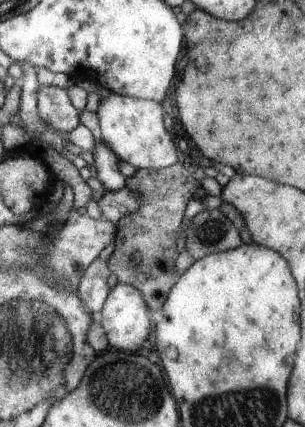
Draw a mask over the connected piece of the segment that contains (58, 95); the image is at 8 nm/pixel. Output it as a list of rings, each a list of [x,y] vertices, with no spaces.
[[[40,84],[37,95],[38,114],[46,124],[70,132],[80,124],[78,110],[72,106],[66,89]]]

